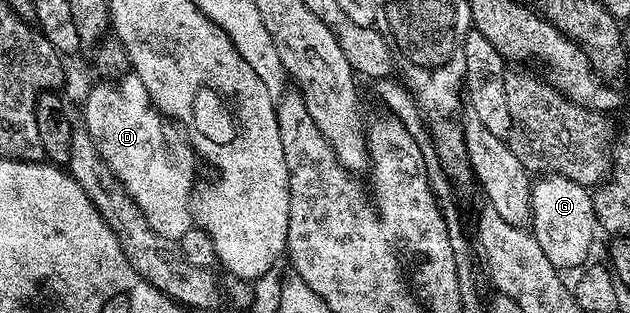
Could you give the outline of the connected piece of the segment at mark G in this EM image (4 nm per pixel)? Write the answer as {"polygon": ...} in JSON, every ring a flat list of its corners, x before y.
{"polygon":[[543,175,532,185,531,210,533,236,551,264,561,270,583,267,588,262,596,231,596,211,589,189,562,175]]}

